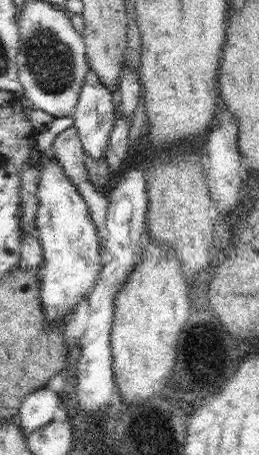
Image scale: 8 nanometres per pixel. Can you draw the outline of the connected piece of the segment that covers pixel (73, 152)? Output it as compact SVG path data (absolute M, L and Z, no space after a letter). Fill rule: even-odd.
M70 126L66 131L59 133L52 142L52 153L62 165L64 174L72 181L72 185L78 189L78 185L84 177L89 176L85 162L88 160L82 148L82 143L76 126Z

